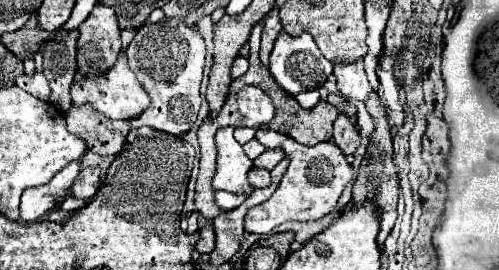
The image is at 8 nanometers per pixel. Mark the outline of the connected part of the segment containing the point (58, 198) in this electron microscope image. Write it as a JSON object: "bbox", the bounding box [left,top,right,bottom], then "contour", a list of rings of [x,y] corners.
{"bbox":[20,158,82,224],"contour":[[[82,158],[72,160],[48,184],[26,188],[20,200],[20,222],[26,222],[26,224],[38,222],[50,210],[60,208],[64,198],[70,194],[70,188],[80,172],[80,164],[82,164]]]}

